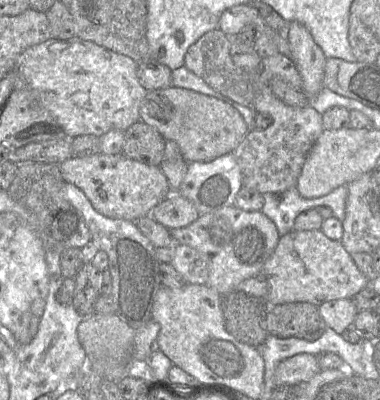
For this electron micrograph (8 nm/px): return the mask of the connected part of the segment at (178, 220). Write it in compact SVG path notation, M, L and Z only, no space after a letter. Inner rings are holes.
M169 194L150 213L156 222L169 230L186 227L193 223L199 215L193 203L181 194Z

